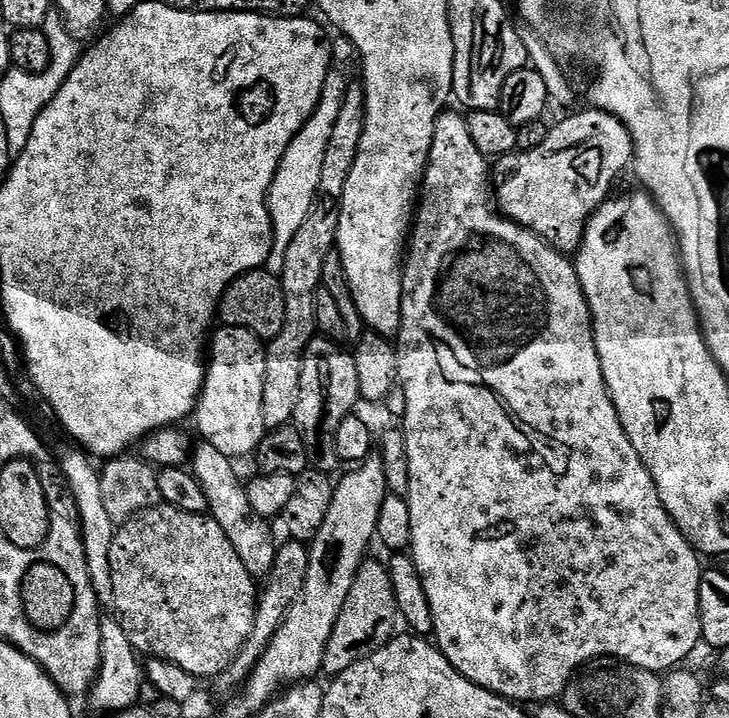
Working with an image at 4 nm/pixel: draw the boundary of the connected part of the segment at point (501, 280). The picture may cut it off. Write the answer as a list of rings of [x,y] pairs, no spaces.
[[[446,110],[438,118],[434,130],[434,142],[428,155],[428,167],[424,169],[424,183],[418,197],[418,207],[414,212],[414,223],[410,229],[410,243],[406,248],[406,259],[403,261],[404,281],[402,282],[402,322],[398,339],[395,341],[398,354],[398,381],[399,391],[404,391],[404,424],[402,431],[406,438],[406,458],[410,458],[410,486],[408,487],[407,501],[410,506],[410,530],[412,542],[410,555],[418,566],[418,574],[422,574],[422,586],[426,586],[426,598],[430,598],[430,611],[434,613],[434,630],[432,636],[434,643],[442,655],[452,663],[454,670],[462,674],[470,682],[490,690],[496,696],[505,700],[524,702],[520,700],[536,700],[535,702],[556,702],[564,695],[574,673],[585,667],[593,660],[611,658],[613,660],[626,660],[629,664],[638,666],[642,670],[650,670],[657,674],[667,673],[669,670],[679,669],[684,659],[702,644],[702,622],[700,621],[700,568],[701,557],[695,548],[689,544],[688,539],[680,533],[680,528],[670,518],[670,514],[662,506],[662,498],[658,498],[658,490],[626,430],[622,430],[622,422],[616,413],[614,402],[608,393],[606,378],[602,374],[602,362],[598,358],[596,338],[592,335],[592,312],[588,308],[588,299],[580,285],[576,273],[575,263],[565,253],[552,248],[538,234],[526,230],[523,224],[516,224],[513,220],[505,218],[498,211],[493,193],[490,191],[490,164],[489,161],[474,146],[468,130],[468,121],[459,111]]]

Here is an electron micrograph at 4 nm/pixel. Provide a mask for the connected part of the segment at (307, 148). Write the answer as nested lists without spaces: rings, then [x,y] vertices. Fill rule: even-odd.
[[[336,70],[329,71],[322,98],[314,110],[314,114],[302,126],[302,130],[290,142],[282,162],[278,166],[278,174],[268,191],[268,209],[272,219],[272,249],[268,259],[267,271],[280,273],[282,262],[286,262],[286,250],[302,227],[302,222],[310,214],[313,204],[316,203],[318,178],[322,178],[322,158],[326,158],[326,146],[330,143],[330,130],[334,130],[334,121],[338,119],[338,110],[342,110],[342,98],[346,94],[349,81]]]

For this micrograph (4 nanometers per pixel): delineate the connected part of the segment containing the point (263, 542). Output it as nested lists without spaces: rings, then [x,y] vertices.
[[[203,442],[195,445],[190,457],[190,471],[195,476],[198,486],[202,486],[202,494],[206,494],[208,503],[207,515],[226,530],[226,538],[230,538],[230,546],[234,546],[242,566],[253,578],[266,578],[272,572],[274,558],[278,547],[278,539],[272,533],[273,525],[254,514],[254,506],[250,506],[248,489],[245,481],[240,481],[236,473],[233,457],[222,454],[222,450],[214,450],[214,446]]]

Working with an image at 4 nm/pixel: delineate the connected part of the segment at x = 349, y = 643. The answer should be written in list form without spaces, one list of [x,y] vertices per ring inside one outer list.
[[[373,558],[365,559],[364,565],[354,578],[354,586],[350,586],[350,594],[342,606],[342,614],[338,614],[338,622],[334,626],[334,634],[330,634],[330,642],[326,646],[326,658],[323,671],[329,677],[342,674],[342,670],[350,670],[354,662],[366,658],[371,652],[377,652],[384,644],[388,644],[397,635],[398,613],[394,586],[390,586],[390,574],[383,563]]]

